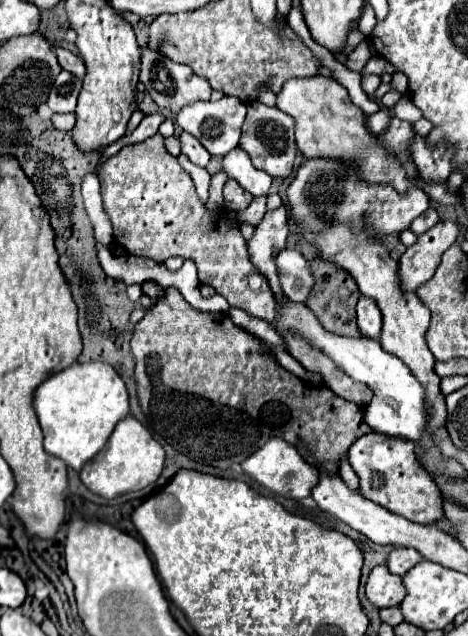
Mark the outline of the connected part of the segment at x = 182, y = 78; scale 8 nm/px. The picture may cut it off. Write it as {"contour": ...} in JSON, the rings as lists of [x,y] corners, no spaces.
{"contour":[[[145,47],[141,53],[141,83],[145,85],[153,101],[161,109],[169,109],[171,113],[179,113],[185,105],[191,105],[195,101],[209,101],[211,97],[211,85],[205,77],[195,75],[195,71],[187,65],[173,63],[167,57],[161,57],[159,53],[153,53],[149,47]]]}

